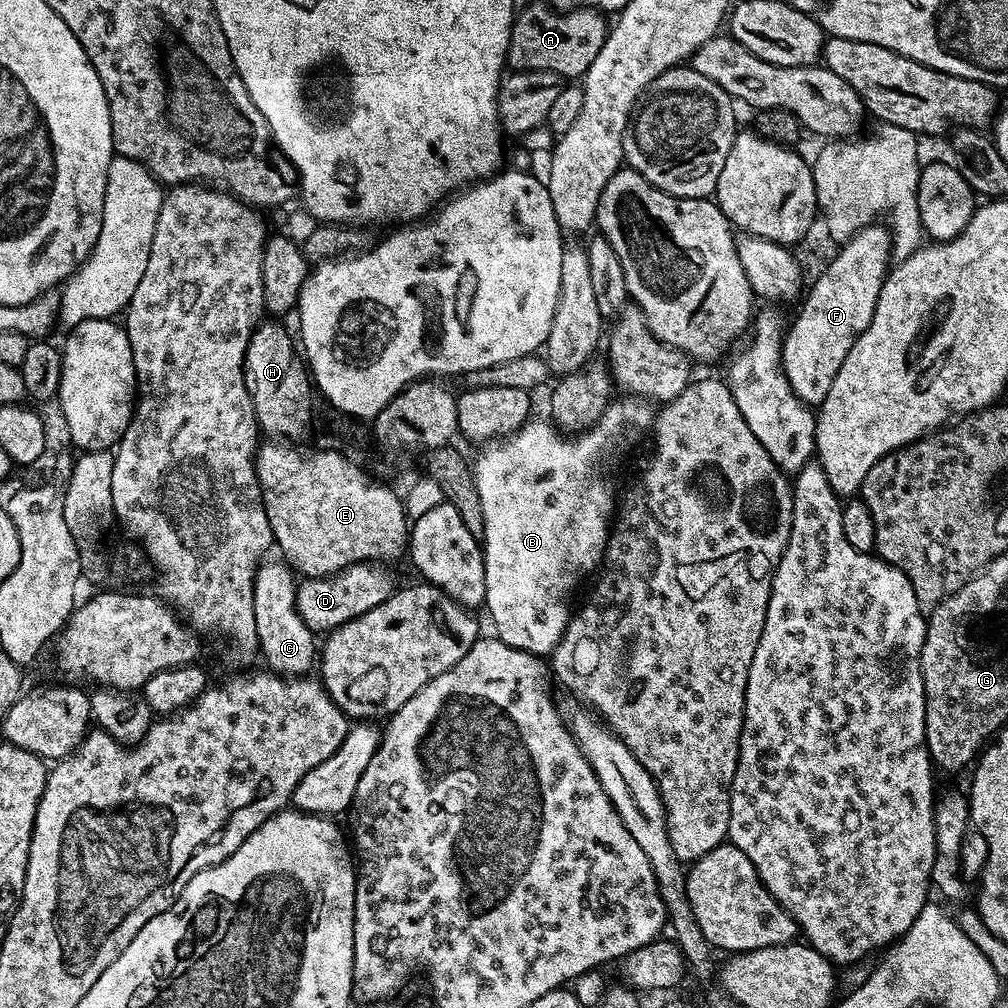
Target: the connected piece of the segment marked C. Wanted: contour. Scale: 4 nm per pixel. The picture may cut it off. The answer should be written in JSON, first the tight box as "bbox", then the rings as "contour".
{"bbox":[254,559,318,678],"contour":[[[265,559],[256,569],[255,574],[255,594],[254,594],[254,618],[255,632],[257,637],[257,647],[260,654],[264,654],[264,660],[269,671],[277,675],[287,676],[289,678],[300,678],[307,675],[311,666],[316,662],[318,644],[315,644],[315,633],[302,622],[301,616],[296,608],[296,586],[297,579],[293,569],[281,559]]]}

